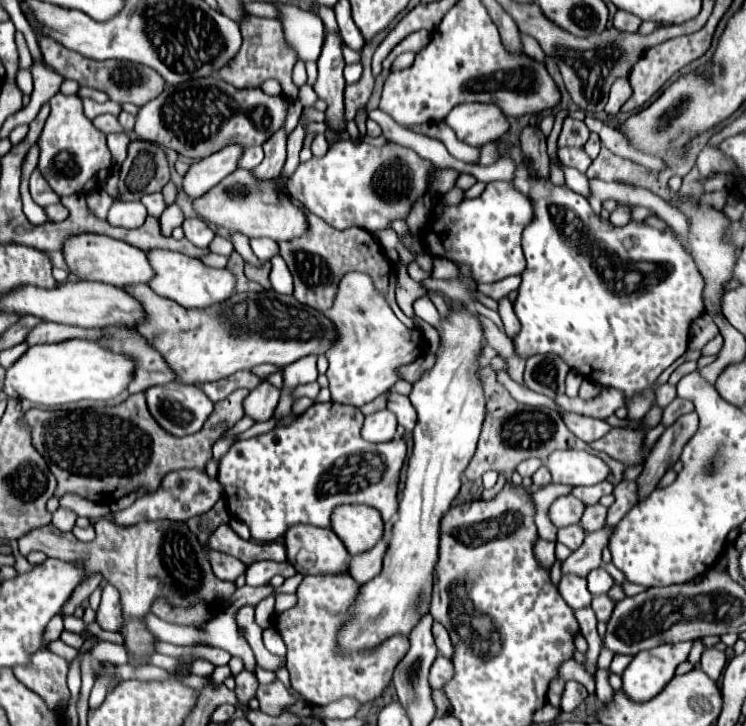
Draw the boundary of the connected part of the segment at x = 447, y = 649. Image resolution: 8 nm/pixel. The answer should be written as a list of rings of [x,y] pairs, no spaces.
[[[434,621],[434,625],[432,625],[432,635],[434,635],[434,639],[436,639],[438,653],[450,659],[454,651],[452,651],[452,643],[450,643],[450,637],[448,637],[448,631],[444,629],[444,625],[438,623],[438,621]]]

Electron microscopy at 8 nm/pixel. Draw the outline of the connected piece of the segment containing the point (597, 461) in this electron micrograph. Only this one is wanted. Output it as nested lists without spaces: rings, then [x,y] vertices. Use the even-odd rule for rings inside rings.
[[[578,449],[554,451],[544,465],[550,467],[554,483],[564,483],[570,487],[596,485],[610,475],[608,465],[600,457]]]

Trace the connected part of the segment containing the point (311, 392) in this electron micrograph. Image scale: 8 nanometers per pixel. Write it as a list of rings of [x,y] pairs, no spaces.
[[[314,381],[314,383],[306,383],[306,385],[300,385],[296,391],[294,391],[294,399],[298,399],[298,397],[302,397],[302,395],[308,395],[308,397],[318,397],[318,393],[320,393],[320,385]]]

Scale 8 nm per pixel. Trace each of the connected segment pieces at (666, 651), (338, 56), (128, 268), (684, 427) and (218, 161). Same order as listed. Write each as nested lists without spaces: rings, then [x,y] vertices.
[[[666,643],[650,651],[638,653],[632,663],[626,667],[622,681],[626,695],[632,695],[634,701],[648,701],[674,677],[674,671],[680,663],[688,659],[692,643]]]
[[[328,33],[322,55],[318,59],[318,79],[314,85],[316,95],[326,101],[326,125],[334,133],[346,131],[344,119],[344,57],[342,57],[342,39],[336,33]]]
[[[98,233],[72,235],[62,245],[62,255],[70,273],[86,281],[100,281],[100,283],[122,287],[122,285],[132,285],[132,283],[148,283],[152,275],[152,267],[142,249],[132,247],[124,241],[112,239],[108,235],[98,235]]]
[[[686,413],[664,431],[664,435],[656,441],[654,449],[650,451],[650,457],[642,473],[636,479],[638,501],[644,501],[656,489],[658,479],[662,479],[664,473],[680,459],[684,443],[692,439],[696,429],[698,429],[698,415]]]
[[[224,147],[222,151],[192,163],[182,179],[182,191],[190,199],[202,197],[208,189],[218,185],[226,175],[230,175],[236,169],[240,155],[242,147]]]

